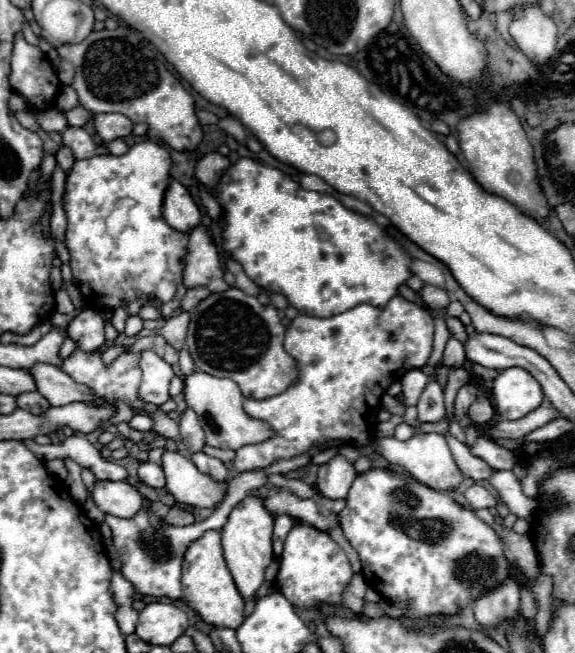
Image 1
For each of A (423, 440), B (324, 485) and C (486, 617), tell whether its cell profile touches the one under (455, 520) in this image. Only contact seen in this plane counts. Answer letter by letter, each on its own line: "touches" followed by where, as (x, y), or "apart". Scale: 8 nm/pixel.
A: touches (426, 485)
B: touches (350, 487)
C: touches (489, 590)

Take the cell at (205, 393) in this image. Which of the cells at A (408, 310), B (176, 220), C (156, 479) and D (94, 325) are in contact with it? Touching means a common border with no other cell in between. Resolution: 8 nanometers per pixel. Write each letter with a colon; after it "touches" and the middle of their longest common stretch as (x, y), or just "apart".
A: touches (255, 419)
B: apart
C: apart
D: apart

